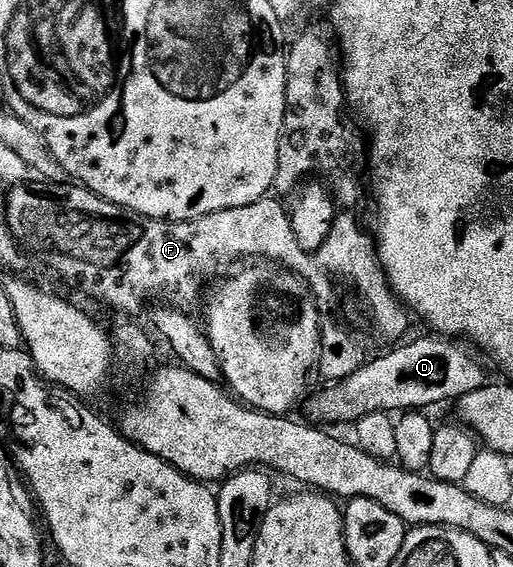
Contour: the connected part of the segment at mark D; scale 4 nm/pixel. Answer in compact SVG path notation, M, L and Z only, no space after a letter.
M433 334L425 335L429 336L410 344L402 343L397 346L402 348L385 352L374 360L372 357L346 380L325 386L313 401L308 401L309 412L314 416L312 419L325 426L353 426L367 414L404 414L410 410L429 410L432 404L441 404L444 400L456 402L463 398L463 394L471 394L471 390L479 390L486 384L484 366L464 348L464 343Z

